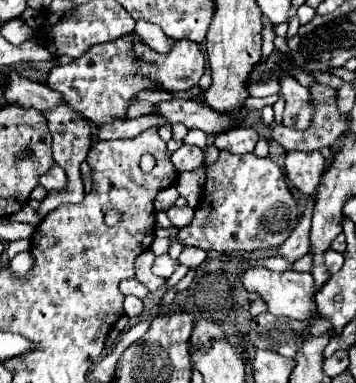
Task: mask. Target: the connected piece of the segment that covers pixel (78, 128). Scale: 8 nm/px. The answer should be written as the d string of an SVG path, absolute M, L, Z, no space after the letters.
M61 105L57 109L45 111L43 113L47 123L49 123L49 131L53 135L53 159L59 167L65 169L67 173L67 187L63 191L51 191L42 201L40 208L37 210L40 221L43 220L50 211L56 209L59 203L77 203L81 199L77 199L77 189L83 189L83 183L77 183L77 173L79 173L79 165L85 161L89 149L91 149L91 127L85 121L85 117L81 117L81 113L73 111L69 105Z

